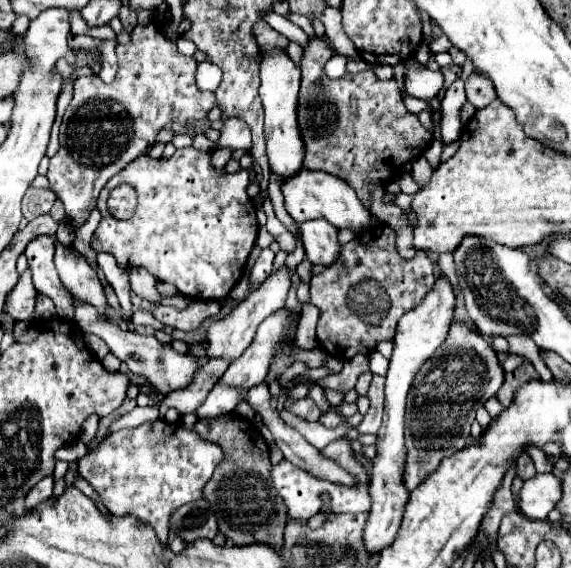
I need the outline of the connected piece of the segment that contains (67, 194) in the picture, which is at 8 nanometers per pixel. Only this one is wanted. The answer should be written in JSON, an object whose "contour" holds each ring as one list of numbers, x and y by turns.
{"contour":[[149,23,147,27,135,27,131,33,129,45,117,45,119,71,111,83,103,83,99,77,79,77,75,81,73,99,63,115,59,129,59,151,51,157,47,179,51,189,65,205,65,213,73,225,85,223,89,213,95,209,99,191,105,183,119,173,127,163,145,153,153,143,157,133,169,123,185,123,205,119,211,107,215,106,215,94,211,91,201,91,195,85,197,61,193,57,185,57,177,51,175,43,165,39,165,33,159,23]]}

